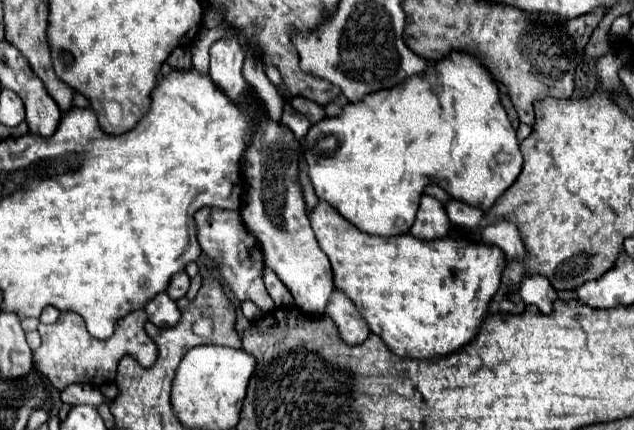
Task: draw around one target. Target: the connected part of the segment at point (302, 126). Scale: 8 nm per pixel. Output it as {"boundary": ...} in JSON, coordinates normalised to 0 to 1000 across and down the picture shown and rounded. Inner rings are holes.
{"boundary":[[[454,240],[448,244],[445,286],[464,309],[467,323],[476,323],[476,319],[486,309],[486,300],[489,300],[489,281],[486,281],[486,272],[479,272],[476,263],[467,263]]]}

